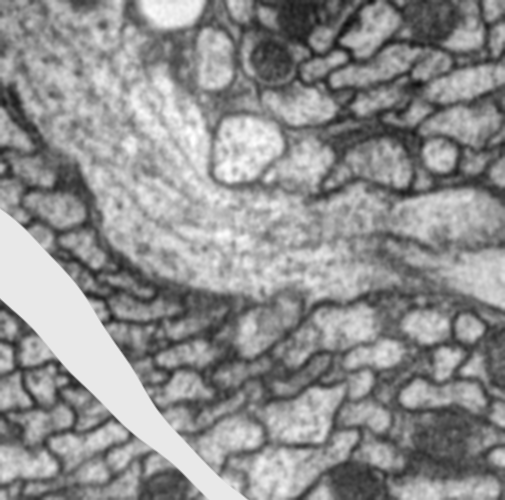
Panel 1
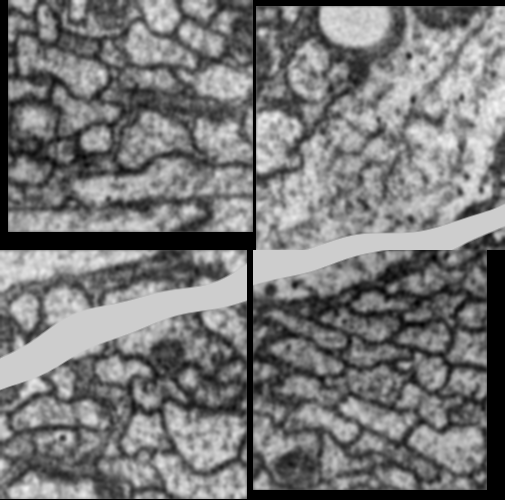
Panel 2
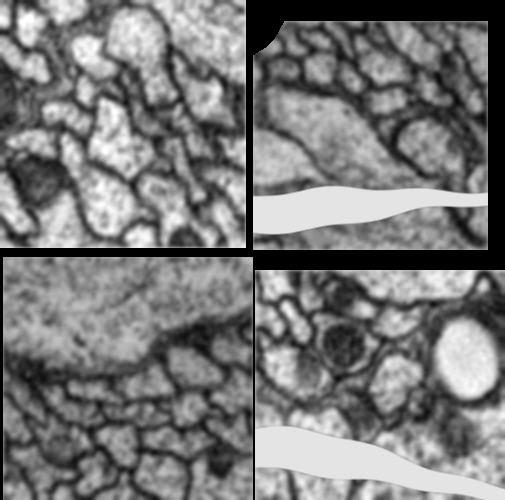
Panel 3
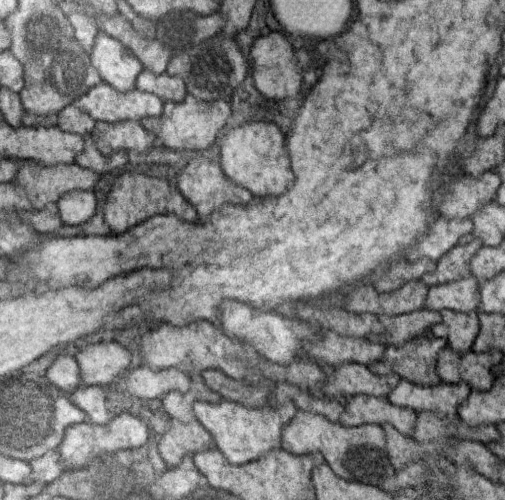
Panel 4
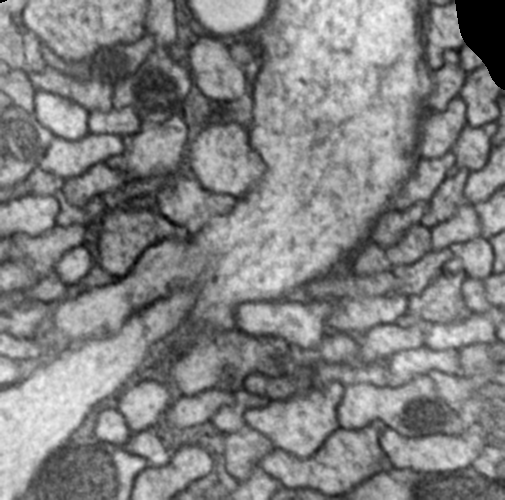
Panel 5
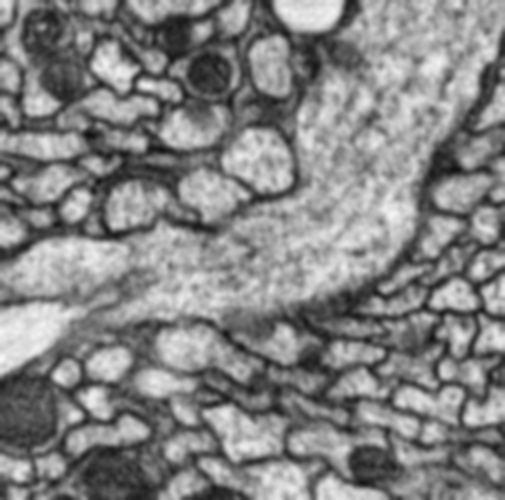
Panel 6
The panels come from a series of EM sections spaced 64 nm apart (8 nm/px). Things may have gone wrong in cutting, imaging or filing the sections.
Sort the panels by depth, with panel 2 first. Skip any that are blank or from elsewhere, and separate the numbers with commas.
2, 5, 4, 1, 6, 3

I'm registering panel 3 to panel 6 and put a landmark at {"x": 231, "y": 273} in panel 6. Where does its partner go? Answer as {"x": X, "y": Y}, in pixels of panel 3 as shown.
{"x": 214, "y": 7}

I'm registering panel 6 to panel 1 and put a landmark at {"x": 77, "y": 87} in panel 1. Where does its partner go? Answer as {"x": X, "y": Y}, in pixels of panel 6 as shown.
{"x": 420, "y": 75}

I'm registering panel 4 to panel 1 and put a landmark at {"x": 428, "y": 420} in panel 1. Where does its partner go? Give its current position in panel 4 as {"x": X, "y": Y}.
{"x": 124, "y": 458}

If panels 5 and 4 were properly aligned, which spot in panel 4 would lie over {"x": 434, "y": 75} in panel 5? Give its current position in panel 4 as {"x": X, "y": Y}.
{"x": 480, "y": 142}

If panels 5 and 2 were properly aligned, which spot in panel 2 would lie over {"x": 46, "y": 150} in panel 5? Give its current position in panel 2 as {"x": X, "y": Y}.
{"x": 127, "y": 29}

